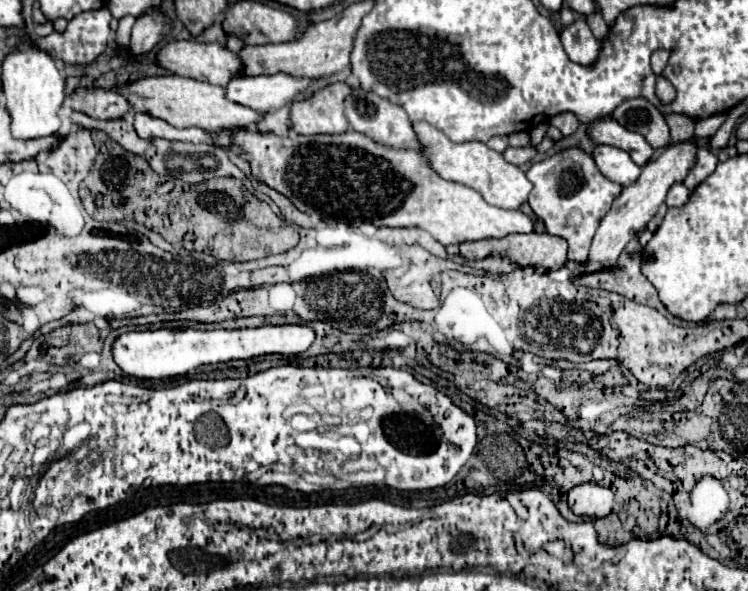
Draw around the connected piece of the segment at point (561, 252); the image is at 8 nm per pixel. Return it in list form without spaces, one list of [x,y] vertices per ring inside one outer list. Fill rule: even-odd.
[[[528,233],[528,235],[506,235],[504,239],[480,239],[480,241],[472,241],[472,243],[460,243],[460,255],[466,259],[484,259],[490,253],[500,253],[502,257],[508,257],[510,261],[518,263],[520,267],[546,267],[546,269],[560,269],[566,265],[566,251],[568,251],[568,243],[564,243],[564,239],[560,239],[558,235],[550,235],[550,233]]]

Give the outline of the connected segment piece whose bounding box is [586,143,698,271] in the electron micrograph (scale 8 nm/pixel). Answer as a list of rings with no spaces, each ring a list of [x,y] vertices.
[[[688,143],[668,147],[656,161],[646,163],[642,167],[640,179],[636,179],[636,183],[622,187],[622,193],[614,199],[608,215],[602,219],[602,223],[600,223],[600,227],[592,239],[586,271],[598,271],[600,267],[604,267],[606,261],[616,261],[618,255],[622,253],[622,249],[626,247],[626,243],[632,237],[636,237],[640,231],[646,229],[646,223],[656,215],[658,207],[664,203],[670,185],[676,181],[682,181],[686,177],[688,169],[694,163],[696,151],[698,151],[696,145],[688,145]]]

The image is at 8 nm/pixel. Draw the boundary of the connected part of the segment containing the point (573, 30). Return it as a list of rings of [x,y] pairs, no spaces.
[[[576,19],[572,25],[564,27],[562,33],[560,33],[560,37],[562,37],[564,51],[568,53],[568,57],[574,63],[590,65],[590,63],[596,61],[600,43],[592,35],[592,31],[590,31],[590,27],[586,25],[584,19]]]

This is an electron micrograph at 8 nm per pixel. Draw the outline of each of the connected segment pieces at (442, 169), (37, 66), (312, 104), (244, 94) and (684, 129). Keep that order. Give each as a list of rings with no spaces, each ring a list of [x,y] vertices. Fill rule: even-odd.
[[[424,121],[412,123],[412,127],[416,127],[416,135],[420,135],[420,143],[424,143],[424,151],[420,151],[420,155],[424,155],[424,159],[428,159],[428,165],[442,179],[464,183],[466,187],[480,191],[480,195],[484,197],[486,203],[502,207],[502,209],[518,209],[528,199],[532,183],[526,179],[524,171],[516,165],[506,163],[500,153],[488,149],[484,143],[480,143],[480,141],[454,143],[442,131],[438,131],[436,127],[432,127]]]
[[[36,47],[10,51],[2,61],[2,91],[6,97],[6,107],[12,115],[12,135],[16,139],[46,137],[60,131],[58,109],[62,107],[62,101],[66,97],[64,75],[48,53]]]
[[[332,83],[318,89],[312,97],[292,101],[290,127],[300,135],[316,133],[344,133],[348,121],[344,117],[342,101],[350,93],[346,83]]]
[[[284,73],[278,75],[258,75],[258,77],[236,77],[228,83],[226,95],[234,103],[244,107],[252,107],[254,111],[268,113],[276,111],[288,101],[292,101],[298,93],[302,93],[312,79],[296,79]]]
[[[676,113],[668,115],[666,123],[670,127],[672,141],[686,141],[694,133],[694,121],[690,117],[686,117],[686,115],[676,115]]]

